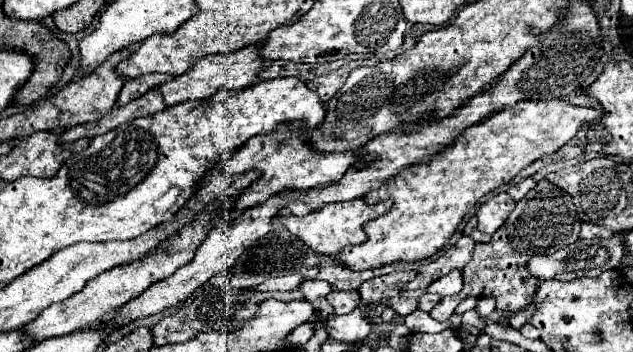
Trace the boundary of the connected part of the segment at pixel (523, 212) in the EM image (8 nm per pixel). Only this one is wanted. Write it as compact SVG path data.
M541 180L529 194L517 202L515 210L503 224L503 228L491 236L487 244L475 244L475 252L471 262L463 268L463 292L457 296L443 298L433 310L431 316L439 322L445 322L457 308L457 304L467 296L491 296L497 300L497 310L503 312L517 312L523 310L537 290L537 278L533 278L525 268L531 256L537 254L553 254L569 244L579 240L579 226L581 220L577 216L575 204L567 192L561 192L553 182Z

